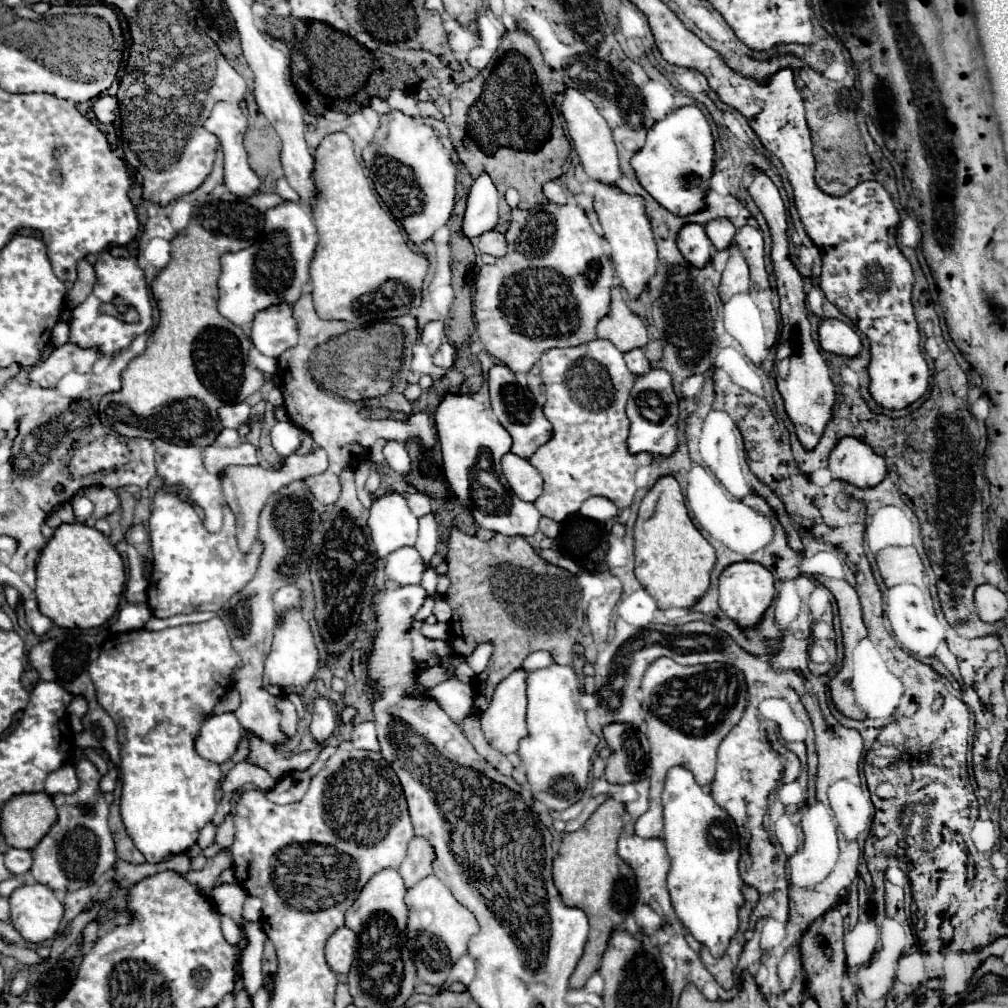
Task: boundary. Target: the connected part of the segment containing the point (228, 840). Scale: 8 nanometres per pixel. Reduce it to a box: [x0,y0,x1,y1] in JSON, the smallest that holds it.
[204,814,234,856]

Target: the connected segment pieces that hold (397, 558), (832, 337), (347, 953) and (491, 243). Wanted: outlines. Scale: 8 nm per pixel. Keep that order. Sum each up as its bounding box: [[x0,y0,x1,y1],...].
[[384,548,422,586],[818,318,860,356],[324,926,356,974],[478,230,506,256]]

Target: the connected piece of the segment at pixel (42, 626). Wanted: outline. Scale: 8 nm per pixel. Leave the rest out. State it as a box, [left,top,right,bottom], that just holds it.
[24,598,52,636]

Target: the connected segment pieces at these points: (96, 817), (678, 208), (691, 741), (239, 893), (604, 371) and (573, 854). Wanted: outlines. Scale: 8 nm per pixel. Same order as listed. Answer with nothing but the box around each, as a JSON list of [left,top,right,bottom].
[[30,760,116,890],[630,106,714,216],[636,658,746,838],[208,884,248,924],[528,340,652,522],[552,798,636,988]]

